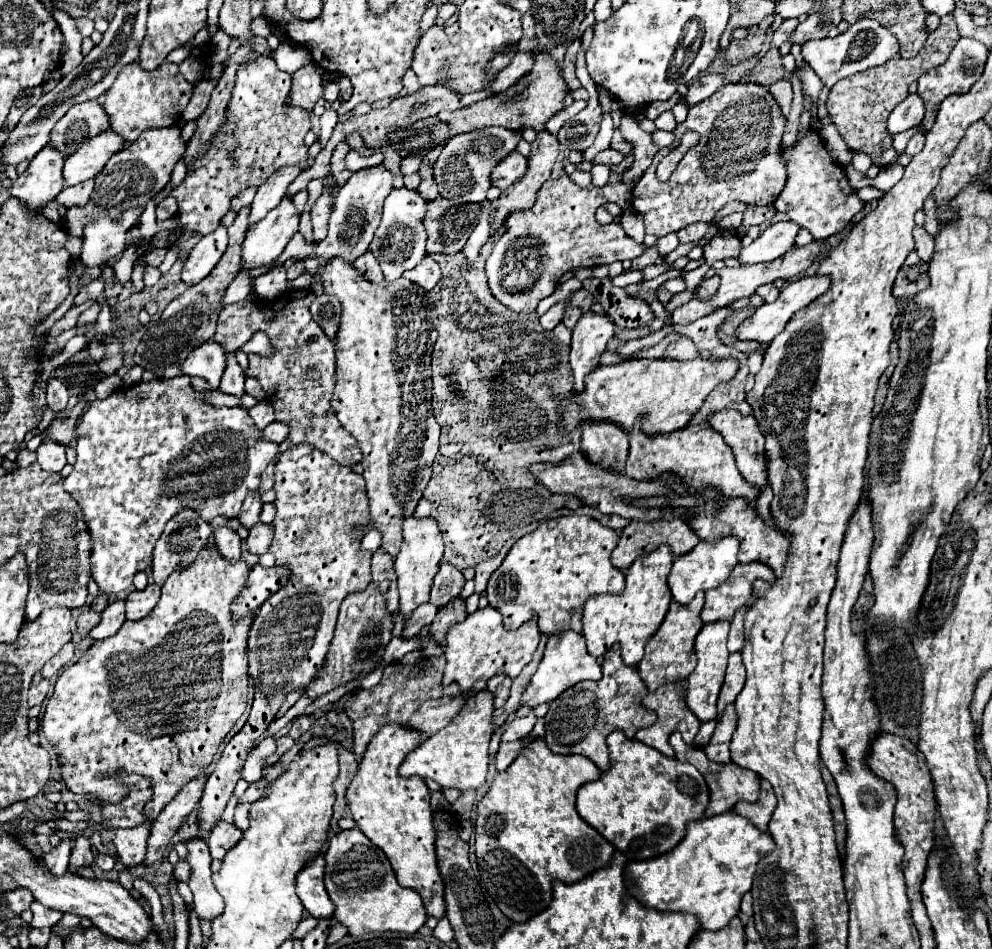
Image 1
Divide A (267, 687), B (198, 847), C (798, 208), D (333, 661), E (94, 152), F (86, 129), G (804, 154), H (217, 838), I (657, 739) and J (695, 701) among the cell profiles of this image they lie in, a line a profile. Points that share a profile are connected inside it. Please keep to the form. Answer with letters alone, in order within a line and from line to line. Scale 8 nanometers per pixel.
A
B
C G
D
E
F
H
I
J

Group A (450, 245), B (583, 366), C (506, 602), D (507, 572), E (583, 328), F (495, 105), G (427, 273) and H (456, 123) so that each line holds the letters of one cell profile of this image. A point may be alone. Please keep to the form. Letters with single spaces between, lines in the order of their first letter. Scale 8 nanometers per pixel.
A
B E
C D
F H
G

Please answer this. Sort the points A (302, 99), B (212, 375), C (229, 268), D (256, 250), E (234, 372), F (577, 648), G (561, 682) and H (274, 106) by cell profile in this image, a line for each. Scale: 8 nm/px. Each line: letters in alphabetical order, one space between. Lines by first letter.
A
B
C
D
E
F G
H

